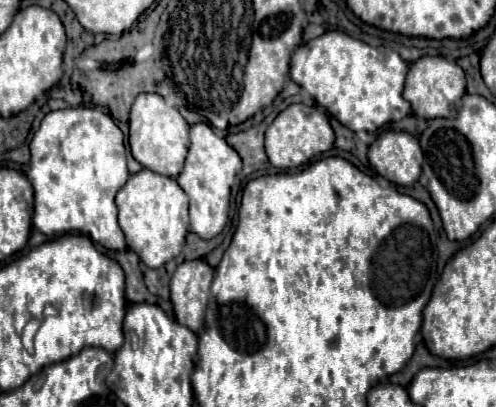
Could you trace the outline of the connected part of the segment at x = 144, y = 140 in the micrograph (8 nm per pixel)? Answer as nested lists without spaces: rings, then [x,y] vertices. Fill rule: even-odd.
[[[139,94],[131,106],[129,116],[129,146],[133,158],[157,174],[177,178],[187,150],[189,150],[189,124],[181,116],[181,112],[169,106],[159,94]]]

